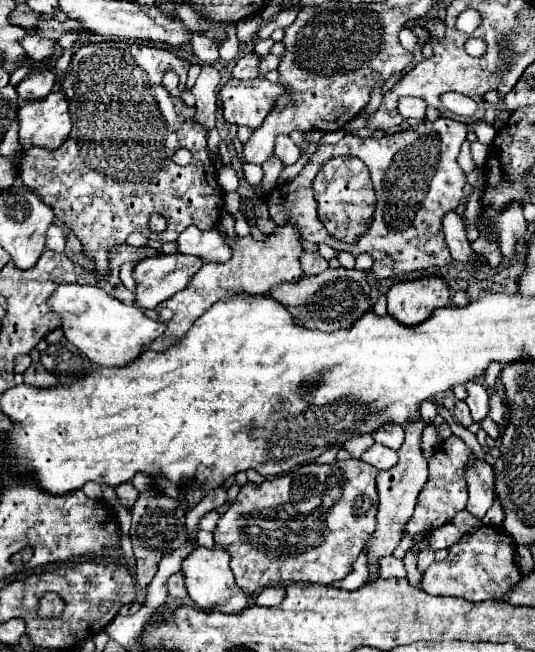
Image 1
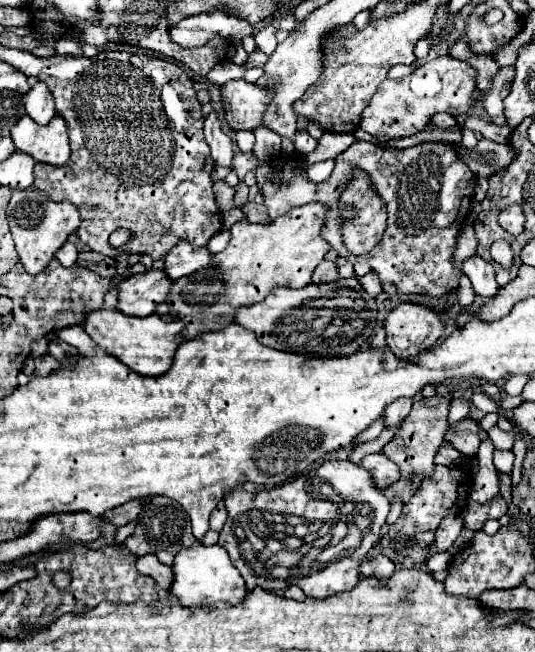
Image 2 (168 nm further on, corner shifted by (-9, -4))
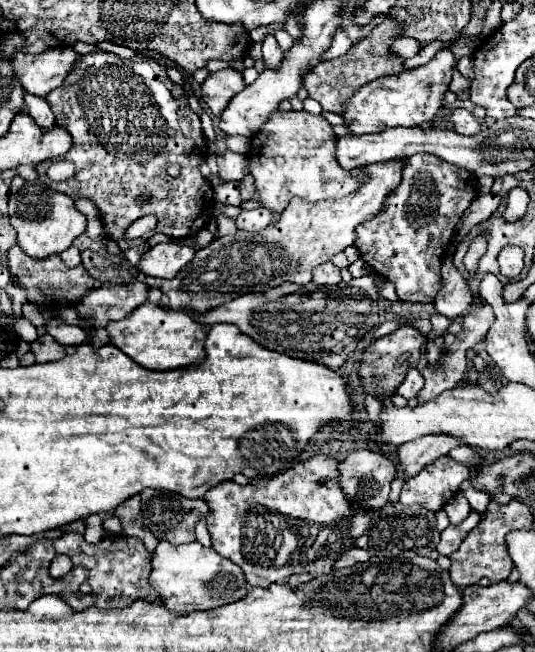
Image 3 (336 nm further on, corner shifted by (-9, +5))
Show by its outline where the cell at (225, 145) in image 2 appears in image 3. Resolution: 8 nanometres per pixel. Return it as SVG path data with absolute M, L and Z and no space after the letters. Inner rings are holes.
M221 152L217 156L219 164L219 178L223 182L239 182L249 174L249 162L245 154L235 154L235 152Z

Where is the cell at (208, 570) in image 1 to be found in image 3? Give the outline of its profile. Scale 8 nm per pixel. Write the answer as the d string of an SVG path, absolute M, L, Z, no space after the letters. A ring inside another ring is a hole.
M159 542L151 558L151 566L151 586L161 598L161 604L179 616L193 610L211 610L223 604L231 604L247 594L243 572L233 568L213 548L203 548L199 542L179 546L171 542Z

